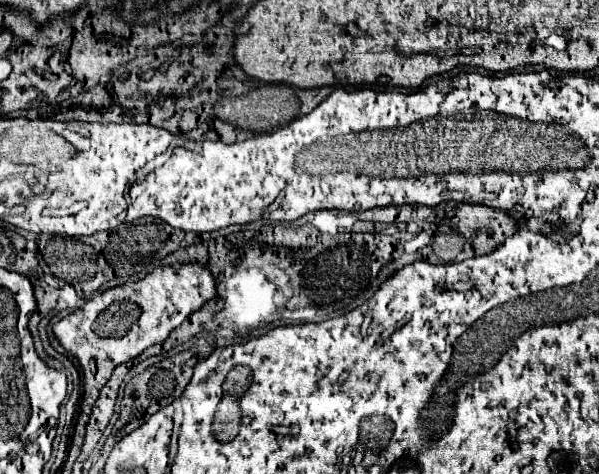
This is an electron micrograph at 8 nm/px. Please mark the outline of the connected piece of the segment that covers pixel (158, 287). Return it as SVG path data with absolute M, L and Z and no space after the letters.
M185 263L177 269L157 267L145 279L113 287L63 317L53 327L53 333L57 341L81 363L85 389L83 411L87 415L91 413L101 387L109 381L117 365L135 359L155 343L163 343L175 327L215 295L215 281L199 263Z

